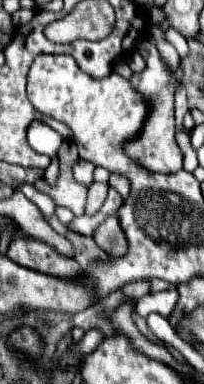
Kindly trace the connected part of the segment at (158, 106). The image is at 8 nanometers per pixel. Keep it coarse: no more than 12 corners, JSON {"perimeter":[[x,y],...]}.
{"perimeter":[[157,49],[131,77],[149,121],[125,153],[145,169],[177,173],[175,89]]}

